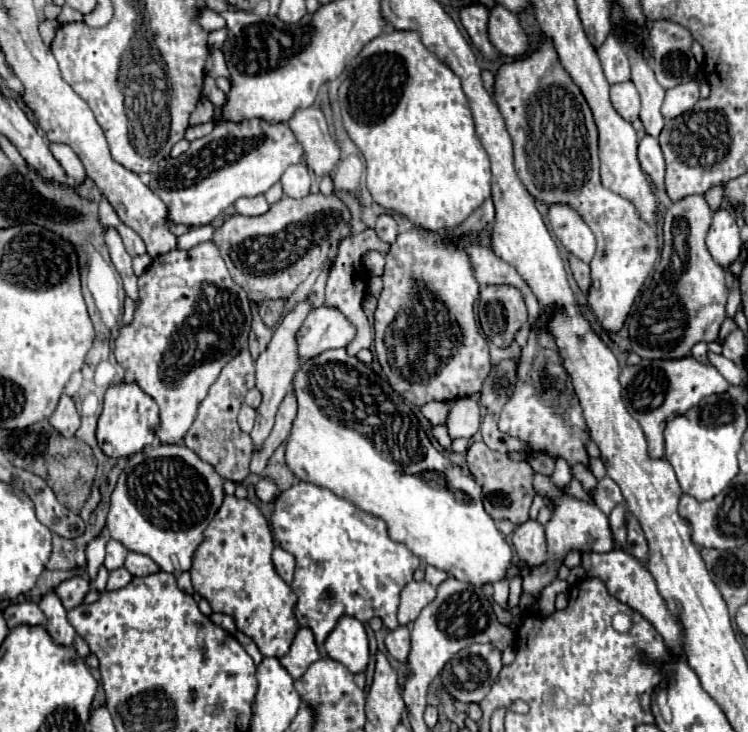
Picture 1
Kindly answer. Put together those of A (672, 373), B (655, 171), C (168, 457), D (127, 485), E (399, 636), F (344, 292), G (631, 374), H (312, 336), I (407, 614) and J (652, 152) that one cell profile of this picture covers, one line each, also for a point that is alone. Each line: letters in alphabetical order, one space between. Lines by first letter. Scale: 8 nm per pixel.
A G
B J
C D
E
F
H
I

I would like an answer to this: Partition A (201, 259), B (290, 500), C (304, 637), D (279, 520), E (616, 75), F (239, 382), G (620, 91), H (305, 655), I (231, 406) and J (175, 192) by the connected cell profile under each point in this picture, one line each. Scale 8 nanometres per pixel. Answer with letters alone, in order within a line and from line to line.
A
B D
C H
E
F I
G
J

